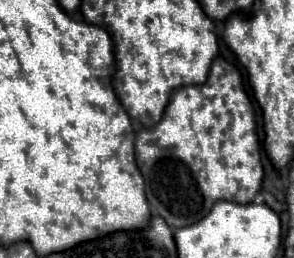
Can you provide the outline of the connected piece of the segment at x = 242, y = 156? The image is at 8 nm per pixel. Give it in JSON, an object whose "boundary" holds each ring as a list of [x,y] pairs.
{"boundary":[[[216,56],[208,80],[198,86],[182,86],[172,92],[162,120],[152,128],[136,132],[136,164],[144,176],[150,210],[162,216],[168,226],[182,228],[198,222],[218,200],[252,202],[264,178],[262,146],[256,132],[256,110],[244,88],[242,72],[222,56]]]}

